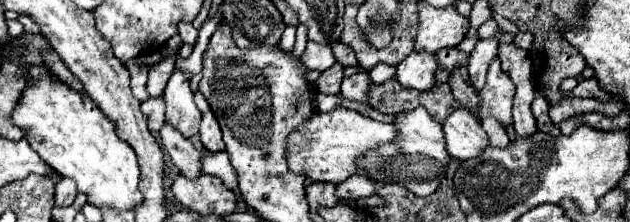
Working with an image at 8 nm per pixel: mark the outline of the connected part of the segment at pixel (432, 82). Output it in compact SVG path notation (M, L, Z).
M412 52L404 62L398 64L396 78L402 86L416 90L430 90L436 86L436 70L438 62L434 54L428 52Z

